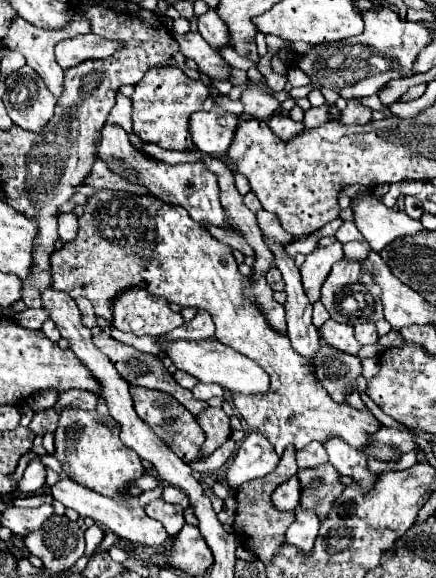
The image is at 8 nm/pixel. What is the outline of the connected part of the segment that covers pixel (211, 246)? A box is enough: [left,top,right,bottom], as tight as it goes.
[51,190,381,456]

